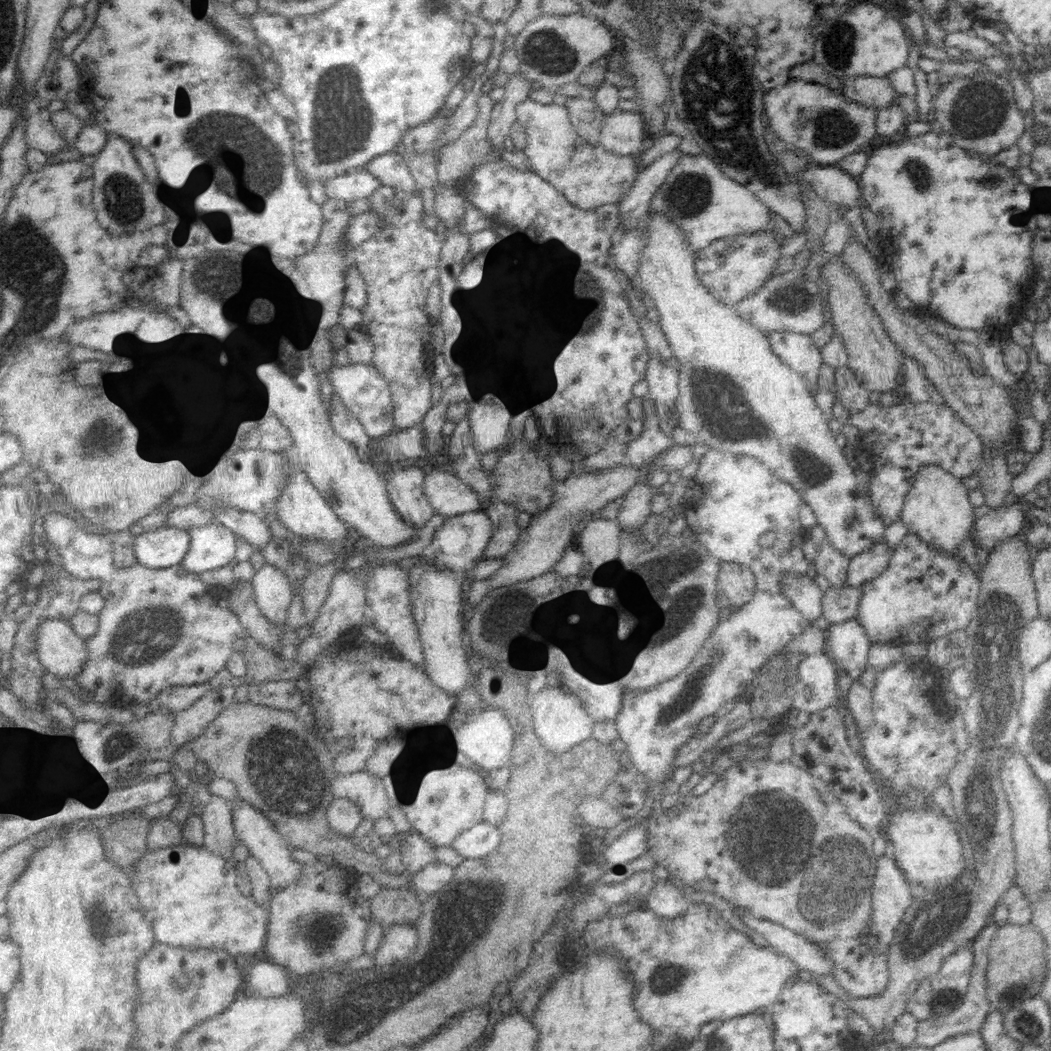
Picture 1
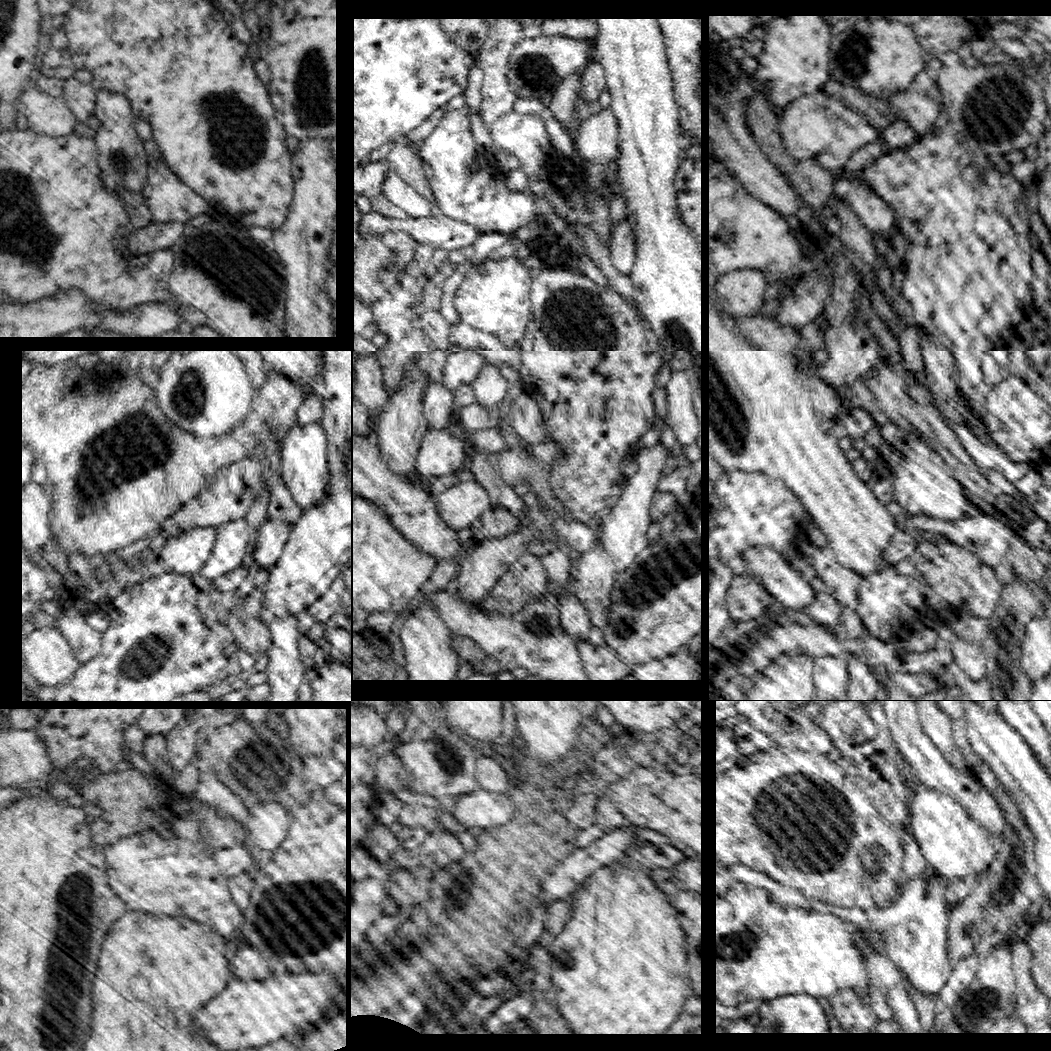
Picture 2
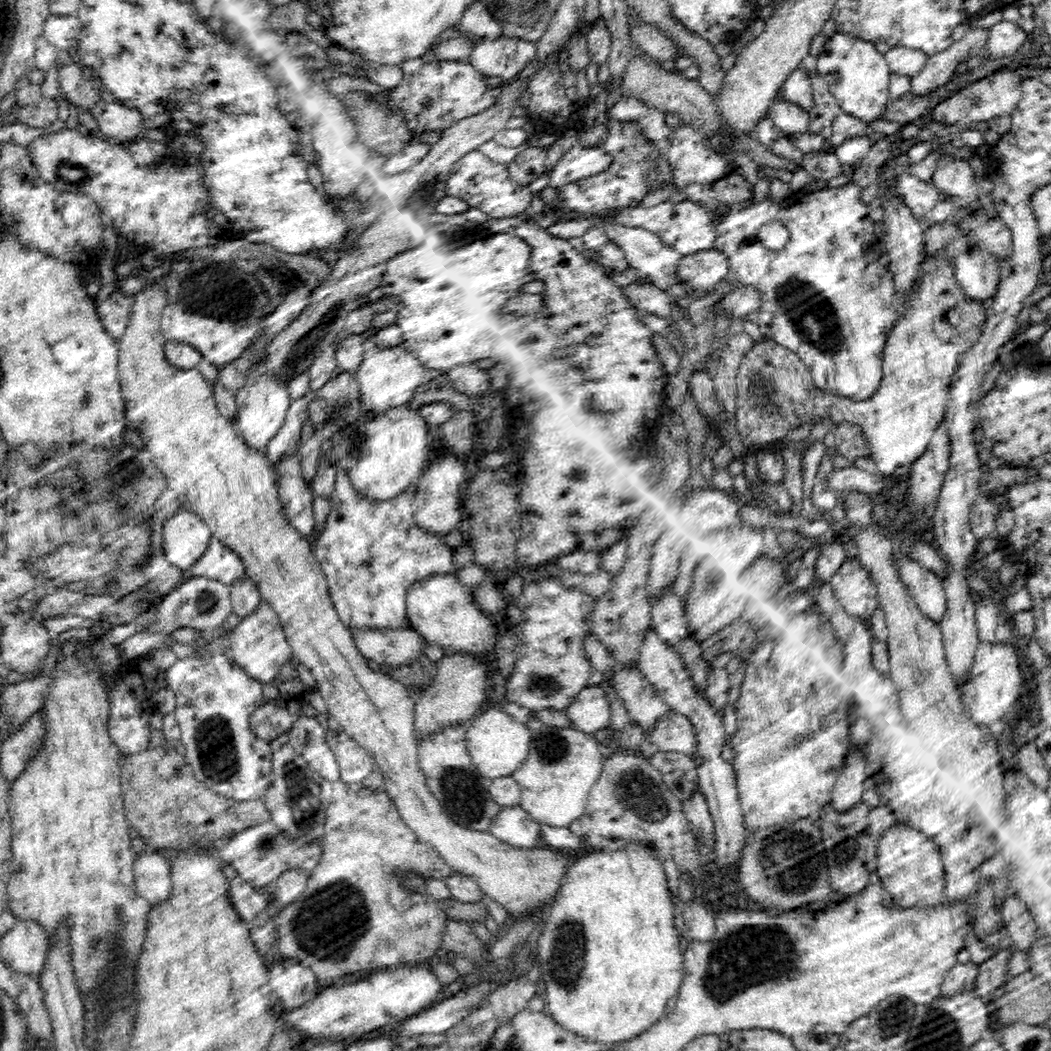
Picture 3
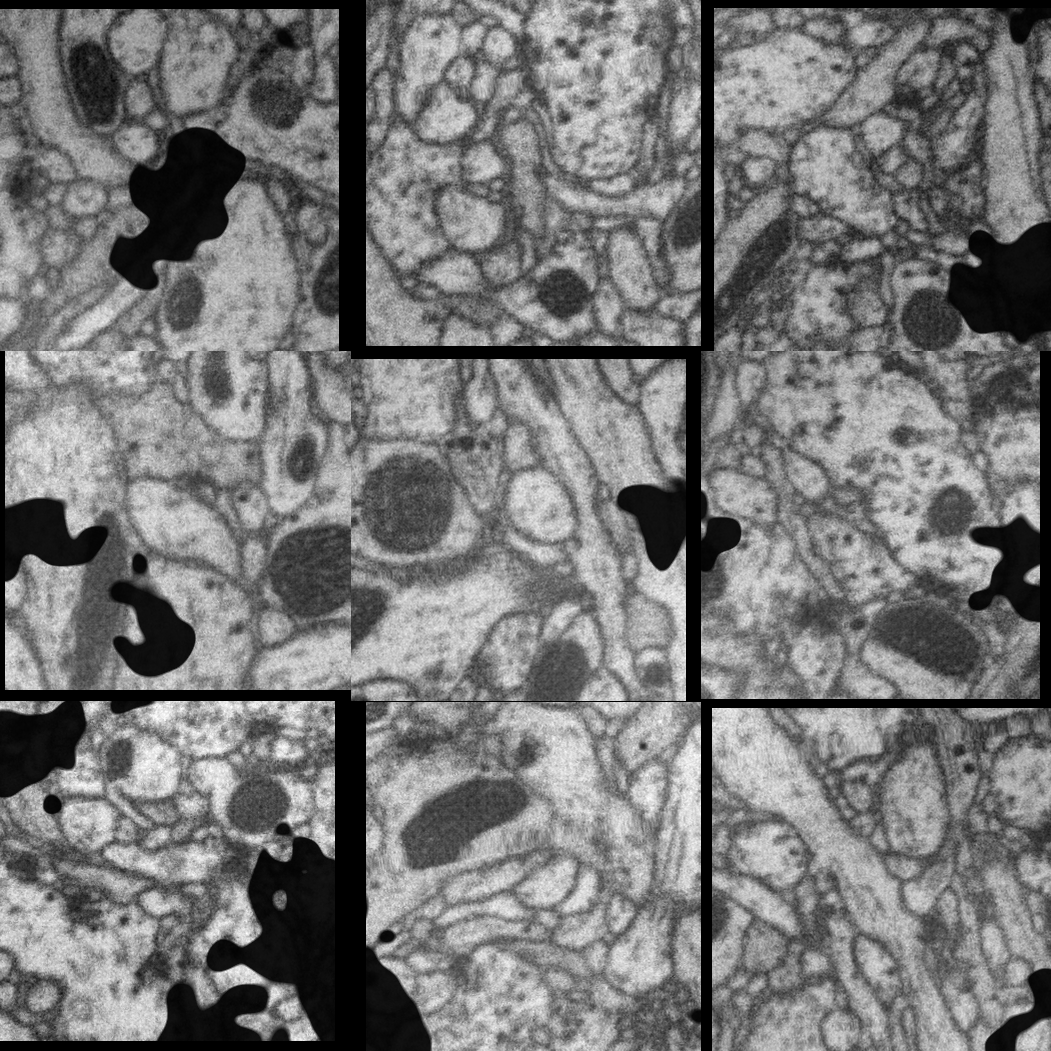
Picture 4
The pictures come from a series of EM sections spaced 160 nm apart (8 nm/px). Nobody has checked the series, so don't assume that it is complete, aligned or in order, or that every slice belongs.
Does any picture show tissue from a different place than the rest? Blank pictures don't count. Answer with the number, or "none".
none

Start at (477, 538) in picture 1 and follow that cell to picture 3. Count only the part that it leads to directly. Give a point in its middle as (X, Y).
(437, 498)

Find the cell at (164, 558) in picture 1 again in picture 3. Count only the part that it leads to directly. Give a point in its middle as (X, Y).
(185, 539)

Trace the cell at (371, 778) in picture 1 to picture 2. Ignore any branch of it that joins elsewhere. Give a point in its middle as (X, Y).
(321, 771)

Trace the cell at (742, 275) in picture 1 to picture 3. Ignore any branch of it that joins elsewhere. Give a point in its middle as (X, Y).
(702, 271)

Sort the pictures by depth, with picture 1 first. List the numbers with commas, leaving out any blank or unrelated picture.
1, 2, 4, 3

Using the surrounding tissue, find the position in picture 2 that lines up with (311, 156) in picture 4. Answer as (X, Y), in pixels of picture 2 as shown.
(688, 824)

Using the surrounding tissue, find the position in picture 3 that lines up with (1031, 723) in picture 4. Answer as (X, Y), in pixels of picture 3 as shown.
(1017, 352)

